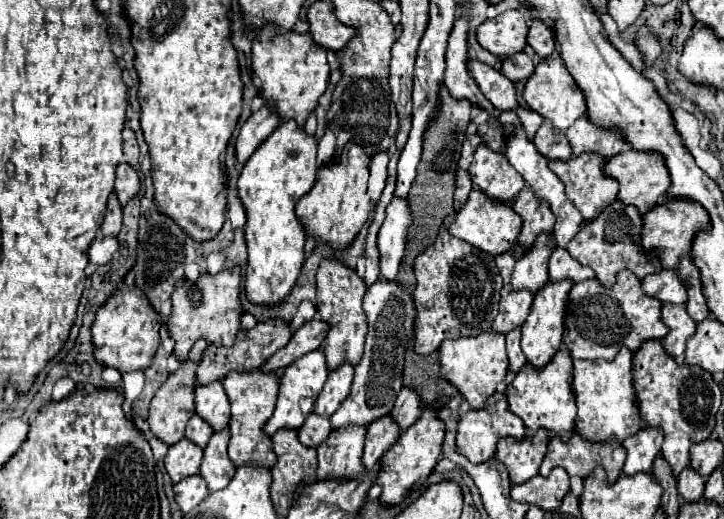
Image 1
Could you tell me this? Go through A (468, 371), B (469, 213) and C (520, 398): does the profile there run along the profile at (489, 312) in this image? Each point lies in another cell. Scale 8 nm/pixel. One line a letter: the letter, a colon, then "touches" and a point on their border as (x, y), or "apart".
A: touches (463, 336)
B: touches (470, 243)
C: apart

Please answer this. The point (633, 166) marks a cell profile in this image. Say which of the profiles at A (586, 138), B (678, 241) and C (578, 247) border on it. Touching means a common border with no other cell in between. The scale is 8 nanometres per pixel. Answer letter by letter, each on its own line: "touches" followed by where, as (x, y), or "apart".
A: touches (618, 152)
B: touches (654, 206)
C: touches (631, 204)

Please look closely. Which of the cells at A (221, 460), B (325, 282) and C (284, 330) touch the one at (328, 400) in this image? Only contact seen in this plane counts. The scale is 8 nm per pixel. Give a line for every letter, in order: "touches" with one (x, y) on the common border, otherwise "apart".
A: apart
B: touches (341, 364)
C: apart

